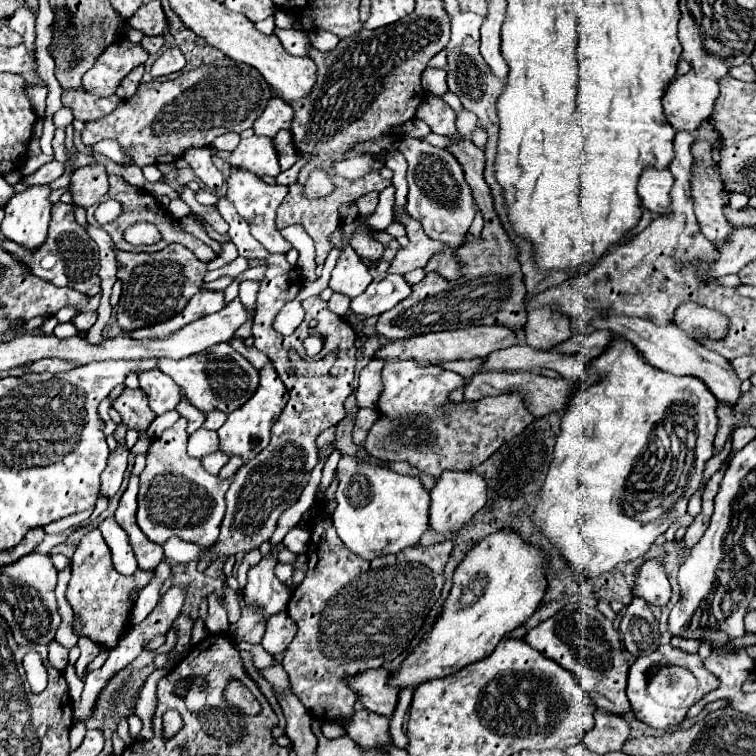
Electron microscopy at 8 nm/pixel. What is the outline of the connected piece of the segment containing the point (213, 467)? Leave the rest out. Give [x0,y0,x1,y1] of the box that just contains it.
[201,452,229,474]

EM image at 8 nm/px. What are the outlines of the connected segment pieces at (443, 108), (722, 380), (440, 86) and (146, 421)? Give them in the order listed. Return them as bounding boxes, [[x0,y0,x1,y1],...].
[[417,96,457,134],[597,316,741,404],[421,68,447,96],[115,388,155,440]]

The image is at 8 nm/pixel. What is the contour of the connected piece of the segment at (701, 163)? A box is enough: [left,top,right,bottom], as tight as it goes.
[691,122,733,244]

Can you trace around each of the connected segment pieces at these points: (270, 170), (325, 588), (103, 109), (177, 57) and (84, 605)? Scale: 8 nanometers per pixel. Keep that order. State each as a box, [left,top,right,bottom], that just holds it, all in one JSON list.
[[225,136,281,176],[283,516,453,720],[61,90,121,120],[151,46,185,76],[67,530,153,650]]

